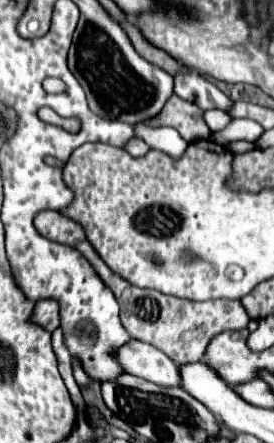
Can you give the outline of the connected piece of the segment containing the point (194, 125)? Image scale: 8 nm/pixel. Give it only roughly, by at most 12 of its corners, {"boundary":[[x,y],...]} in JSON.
{"boundary":[[172,95],[148,127],[174,127],[186,141],[208,139],[204,111]]}

